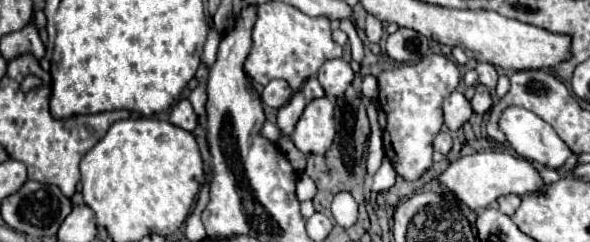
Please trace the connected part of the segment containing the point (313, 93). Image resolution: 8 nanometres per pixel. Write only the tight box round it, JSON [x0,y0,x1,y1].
[301,76,325,100]

